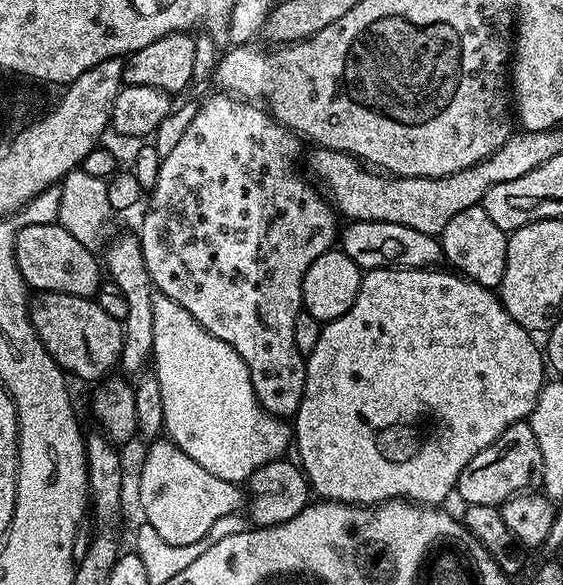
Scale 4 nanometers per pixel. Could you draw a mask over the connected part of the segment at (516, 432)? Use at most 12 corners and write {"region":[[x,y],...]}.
{"region":[[527,421],[468,458],[454,493],[499,507],[539,482],[542,451]]}

